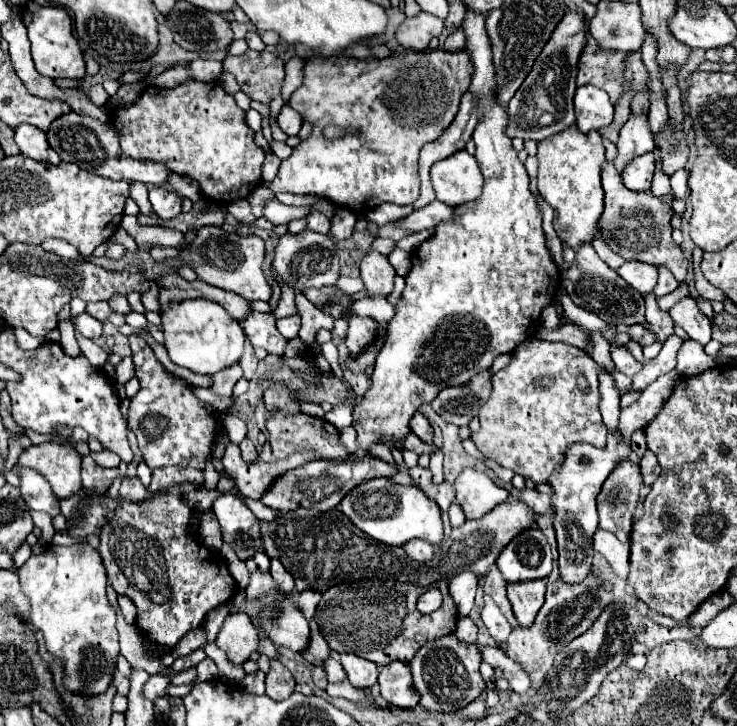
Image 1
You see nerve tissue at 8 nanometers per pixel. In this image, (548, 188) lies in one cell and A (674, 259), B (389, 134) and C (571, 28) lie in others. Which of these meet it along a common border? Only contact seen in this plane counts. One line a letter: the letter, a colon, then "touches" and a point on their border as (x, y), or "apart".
A: touches (602, 198)
B: apart
C: touches (556, 133)

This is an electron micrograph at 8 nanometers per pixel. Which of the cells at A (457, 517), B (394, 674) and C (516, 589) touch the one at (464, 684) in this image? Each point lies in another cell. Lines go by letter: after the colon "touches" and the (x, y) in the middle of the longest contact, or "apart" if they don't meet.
A: apart
B: touches (414, 684)
C: apart

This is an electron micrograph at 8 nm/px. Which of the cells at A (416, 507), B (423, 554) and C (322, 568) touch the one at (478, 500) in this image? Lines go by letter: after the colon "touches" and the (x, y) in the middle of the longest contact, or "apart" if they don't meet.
A: apart
B: apart
C: touches (489, 511)

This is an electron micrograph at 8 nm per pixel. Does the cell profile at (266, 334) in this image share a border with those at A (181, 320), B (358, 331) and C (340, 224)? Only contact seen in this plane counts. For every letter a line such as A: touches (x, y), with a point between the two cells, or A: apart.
A: touches (243, 331)
B: apart
C: apart

